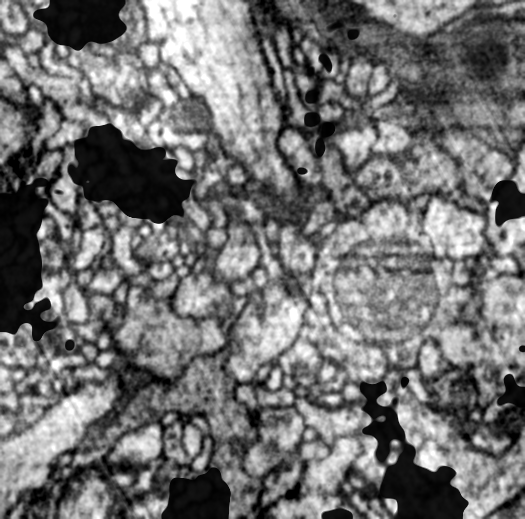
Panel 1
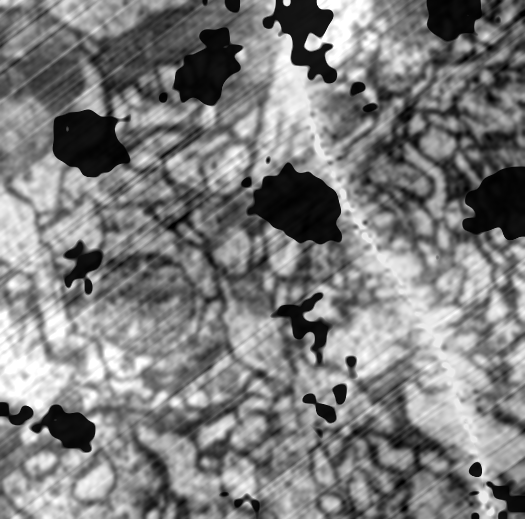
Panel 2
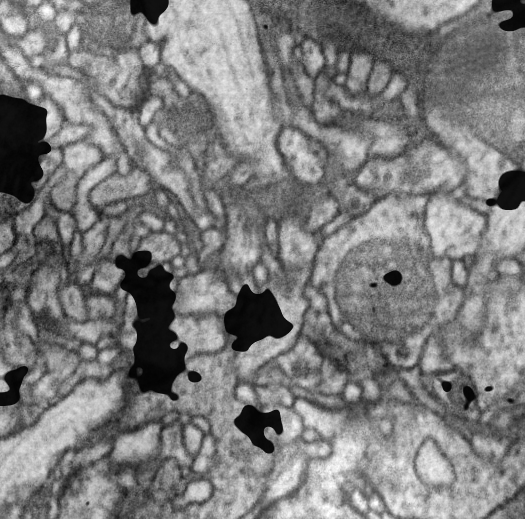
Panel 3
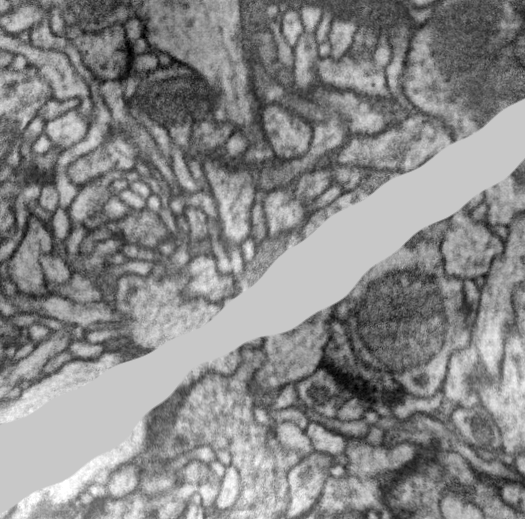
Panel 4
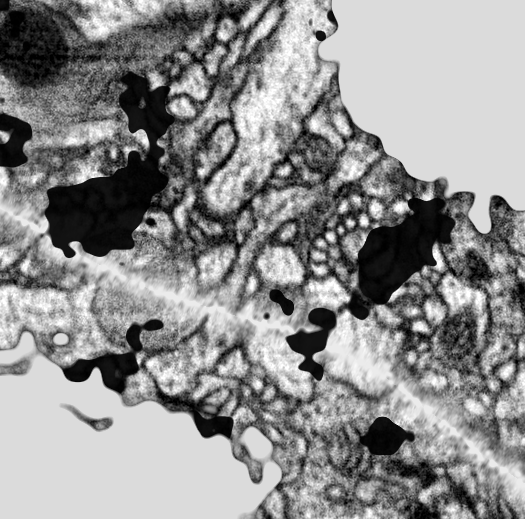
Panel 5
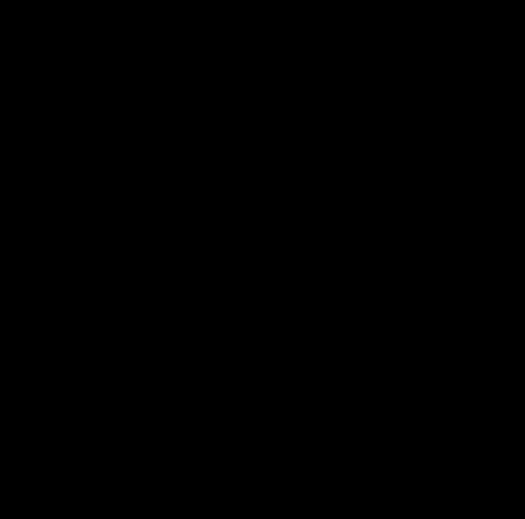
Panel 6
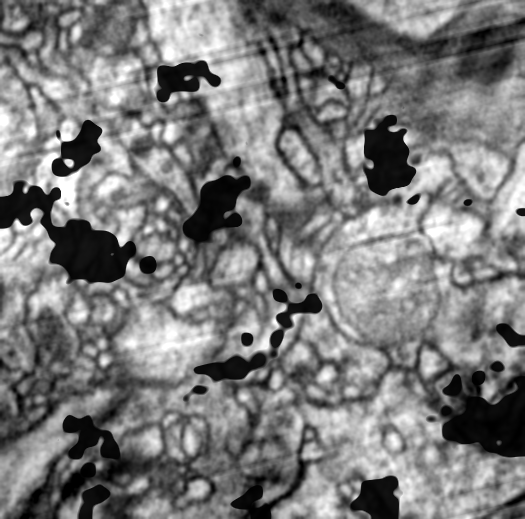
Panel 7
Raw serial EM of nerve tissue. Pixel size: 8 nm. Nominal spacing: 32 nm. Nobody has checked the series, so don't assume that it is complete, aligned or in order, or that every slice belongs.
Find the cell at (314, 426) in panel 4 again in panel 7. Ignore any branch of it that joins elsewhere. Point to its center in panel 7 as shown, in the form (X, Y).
(477, 482)

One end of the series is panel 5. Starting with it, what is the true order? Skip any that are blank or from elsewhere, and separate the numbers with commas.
5, 7, 1, 3, 2, 4

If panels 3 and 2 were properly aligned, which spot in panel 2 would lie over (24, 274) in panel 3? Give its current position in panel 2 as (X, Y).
(495, 261)

